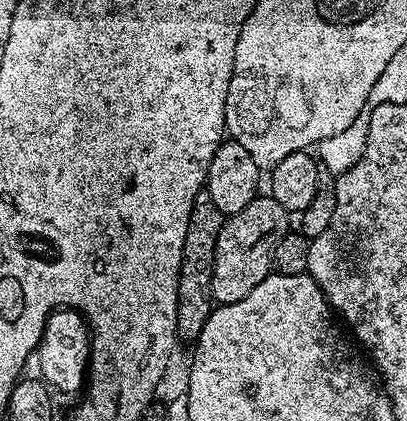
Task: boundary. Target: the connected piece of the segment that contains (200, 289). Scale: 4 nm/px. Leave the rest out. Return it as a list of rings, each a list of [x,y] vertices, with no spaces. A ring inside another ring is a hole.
[[[207,191],[197,194],[193,210],[189,214],[189,230],[185,230],[185,246],[179,267],[179,293],[177,294],[177,326],[176,337],[180,341],[194,342],[199,339],[201,330],[205,330],[205,322],[213,307],[211,298],[211,271],[217,238],[223,229],[224,216],[217,206],[213,206],[213,198]]]

